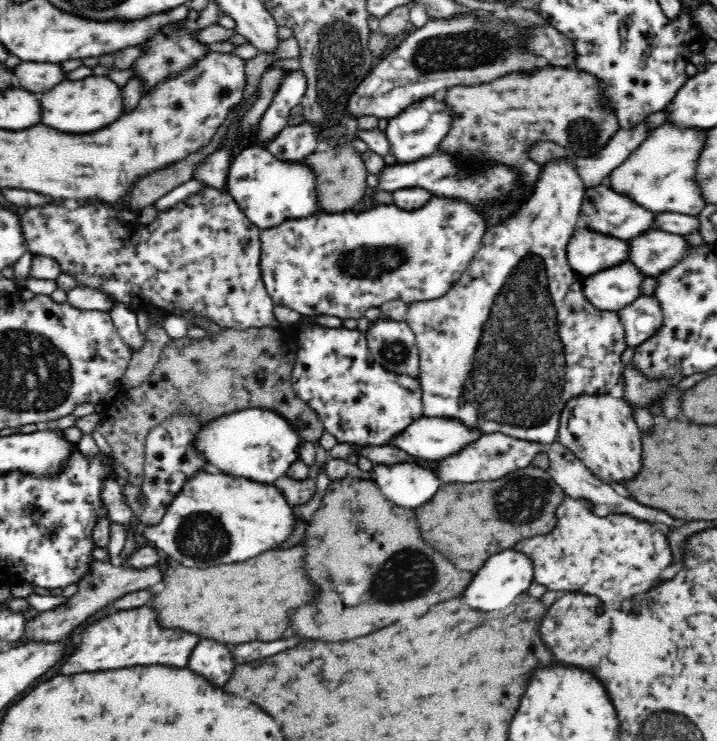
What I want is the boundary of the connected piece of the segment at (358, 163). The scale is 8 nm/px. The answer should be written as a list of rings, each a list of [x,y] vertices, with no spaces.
[[[345,144],[334,148],[320,148],[306,156],[304,162],[307,162],[316,171],[318,199],[320,199],[320,208],[324,213],[344,213],[361,206],[365,200],[366,188],[368,188],[366,178],[369,172],[364,164],[363,154],[358,152],[354,146]]]

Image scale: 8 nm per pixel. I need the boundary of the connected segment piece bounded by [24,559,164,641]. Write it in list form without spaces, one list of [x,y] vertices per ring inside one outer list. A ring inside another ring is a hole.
[[[90,559],[90,566],[84,574],[84,578],[79,582],[79,590],[74,596],[68,598],[65,605],[53,610],[40,612],[39,615],[27,624],[24,636],[31,641],[60,641],[72,636],[72,630],[82,624],[84,620],[92,616],[95,612],[101,613],[110,602],[122,598],[126,594],[136,592],[138,589],[148,589],[154,586],[164,577],[160,572],[160,567],[150,567],[135,571],[134,567],[123,566],[116,562],[102,562]]]

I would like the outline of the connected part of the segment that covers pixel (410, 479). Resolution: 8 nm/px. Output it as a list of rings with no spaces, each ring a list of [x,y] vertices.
[[[376,464],[371,480],[380,487],[382,494],[396,505],[418,508],[428,502],[440,486],[440,480],[430,472],[416,468],[417,464]]]

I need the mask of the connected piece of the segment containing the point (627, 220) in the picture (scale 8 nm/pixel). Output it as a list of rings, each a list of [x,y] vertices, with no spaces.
[[[604,184],[587,188],[583,199],[580,221],[586,223],[589,229],[630,242],[632,238],[654,228],[654,220],[657,218],[658,212],[642,208],[630,197],[622,196]]]

